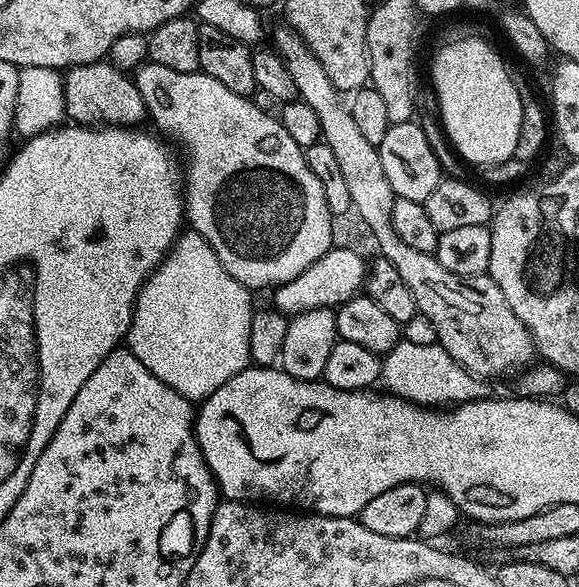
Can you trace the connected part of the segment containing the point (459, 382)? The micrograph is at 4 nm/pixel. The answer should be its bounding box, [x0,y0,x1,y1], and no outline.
[381,340,491,408]

